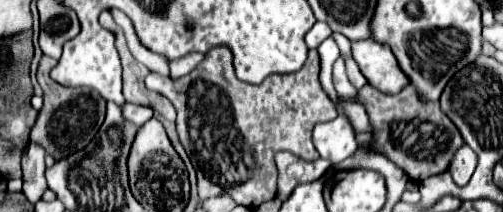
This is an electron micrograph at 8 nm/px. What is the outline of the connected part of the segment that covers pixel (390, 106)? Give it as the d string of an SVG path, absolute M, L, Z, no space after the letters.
M367 83L351 101L361 103L365 107L373 127L373 141L365 147L383 153L407 175L429 177L443 173L449 167L453 153L463 145L459 129L441 111L439 103L423 103L415 87L411 85L403 87L403 91L399 91L397 95L385 95Z

